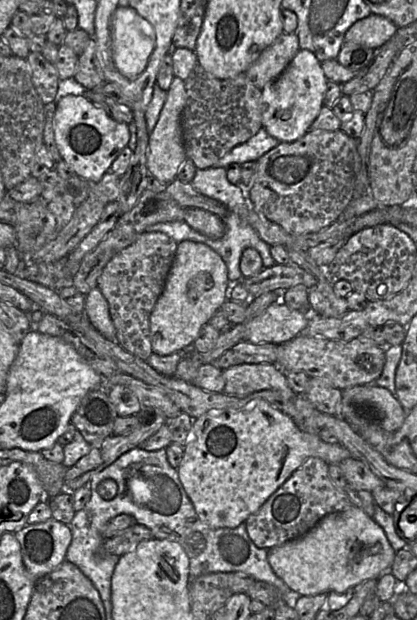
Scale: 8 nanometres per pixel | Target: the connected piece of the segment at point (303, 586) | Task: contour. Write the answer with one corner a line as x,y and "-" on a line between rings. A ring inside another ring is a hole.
353,505
323,516
304,535
268,550
267,559
274,573
295,596
343,593
390,571
396,551
384,530
362,509

